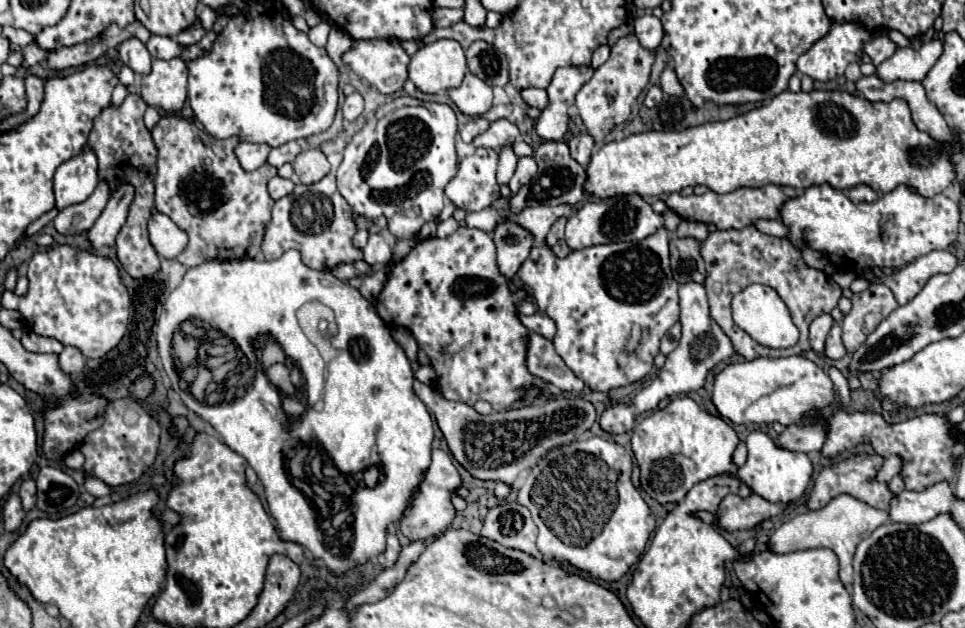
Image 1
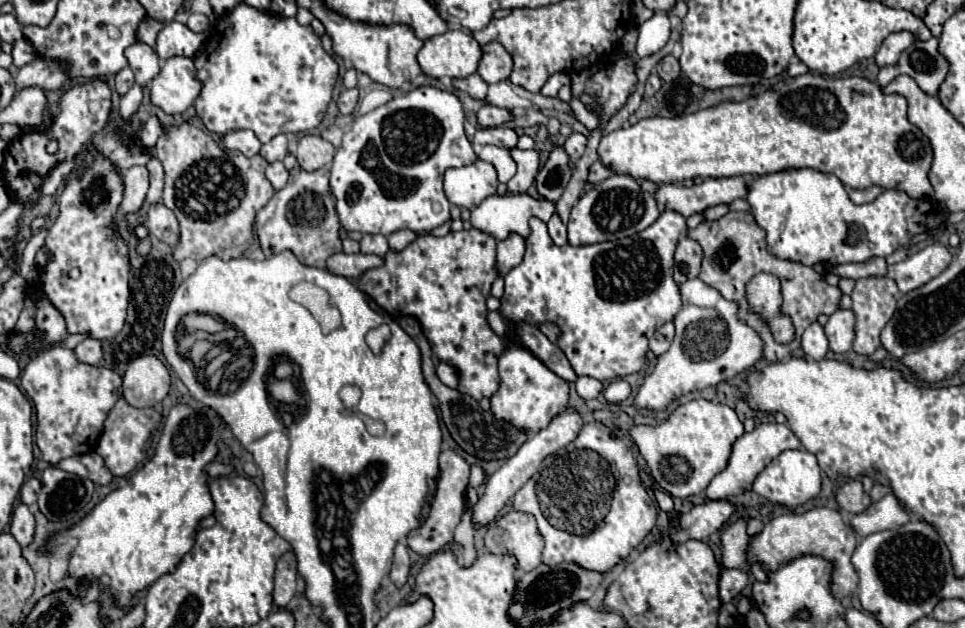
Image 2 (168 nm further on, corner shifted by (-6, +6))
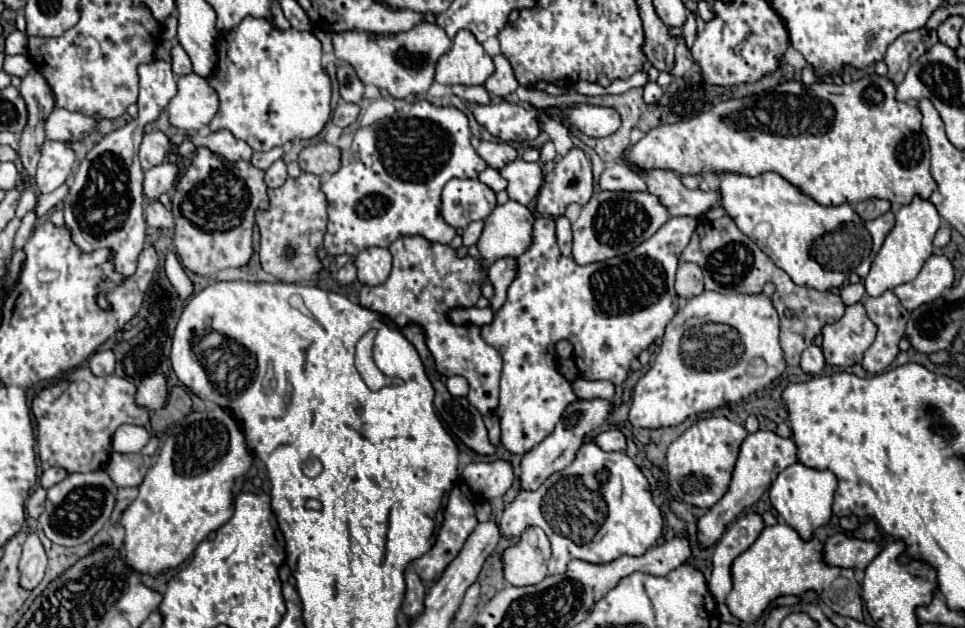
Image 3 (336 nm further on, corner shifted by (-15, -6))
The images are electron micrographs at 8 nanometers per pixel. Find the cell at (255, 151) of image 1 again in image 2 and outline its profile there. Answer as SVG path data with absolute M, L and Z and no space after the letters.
M230 131L222 135L222 143L226 149L232 151L242 151L246 157L254 157L262 143L258 141L258 137L252 131Z

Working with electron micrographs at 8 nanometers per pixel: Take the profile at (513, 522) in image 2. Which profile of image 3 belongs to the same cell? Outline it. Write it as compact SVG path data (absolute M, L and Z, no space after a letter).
M527 527L523 535L509 545L503 551L503 575L505 579L515 585L515 587L525 587L525 585L537 585L547 577L547 563L551 559L551 549L549 549L549 539L539 527Z

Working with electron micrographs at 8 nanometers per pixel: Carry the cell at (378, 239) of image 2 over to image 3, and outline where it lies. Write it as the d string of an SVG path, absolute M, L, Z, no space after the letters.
M365 249L355 257L357 267L357 279L363 285L379 285L383 283L391 273L391 253L389 249Z

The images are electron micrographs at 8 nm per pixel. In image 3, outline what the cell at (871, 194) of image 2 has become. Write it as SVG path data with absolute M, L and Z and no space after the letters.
M865 199L861 203L855 205L855 211L859 213L859 217L863 217L865 221L867 219L877 219L879 215L887 213L891 209L891 203L885 201L885 199Z

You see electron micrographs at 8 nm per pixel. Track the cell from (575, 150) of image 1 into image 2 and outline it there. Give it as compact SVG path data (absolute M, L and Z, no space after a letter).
M572 133L572 135L566 139L564 149L566 149L568 157L570 157L570 167L574 167L574 163L582 157L582 153L584 153L584 149L586 149L586 137L584 137L582 133Z

